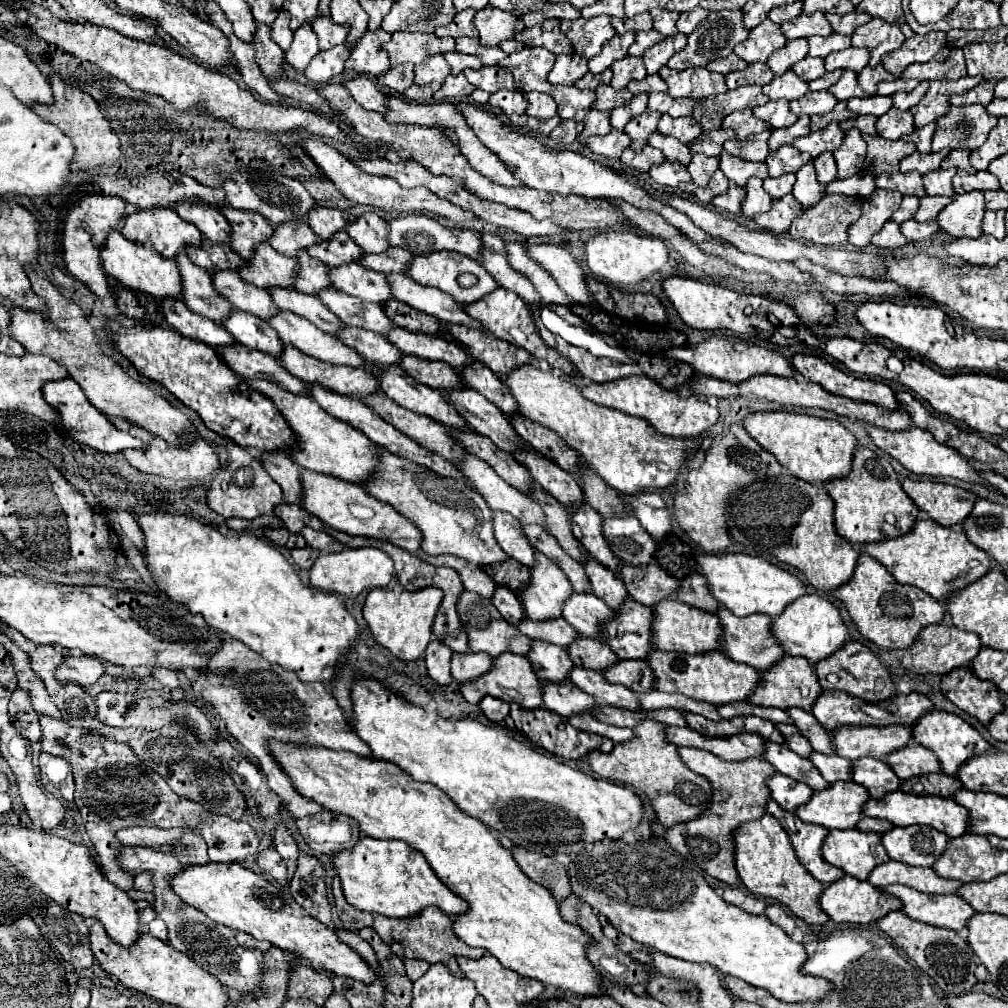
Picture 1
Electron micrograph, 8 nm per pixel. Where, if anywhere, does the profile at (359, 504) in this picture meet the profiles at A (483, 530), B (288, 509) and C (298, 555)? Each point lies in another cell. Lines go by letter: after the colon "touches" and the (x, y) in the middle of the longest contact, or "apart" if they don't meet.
A: touches (397, 512)
B: touches (304, 508)
C: apart

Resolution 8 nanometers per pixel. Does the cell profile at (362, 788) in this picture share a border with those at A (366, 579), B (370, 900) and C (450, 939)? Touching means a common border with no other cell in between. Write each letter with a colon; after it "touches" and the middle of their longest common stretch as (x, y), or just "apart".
A: apart
B: touches (429, 866)
C: touches (463, 940)

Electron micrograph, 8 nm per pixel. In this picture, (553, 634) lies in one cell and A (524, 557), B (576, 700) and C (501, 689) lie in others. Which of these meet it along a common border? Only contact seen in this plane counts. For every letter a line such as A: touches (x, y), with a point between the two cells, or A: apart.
A: apart
B: apart
C: apart

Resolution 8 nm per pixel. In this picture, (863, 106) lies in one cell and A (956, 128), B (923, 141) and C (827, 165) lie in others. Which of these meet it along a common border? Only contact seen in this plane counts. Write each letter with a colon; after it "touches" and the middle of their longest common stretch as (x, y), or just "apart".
A: apart
B: apart
C: apart

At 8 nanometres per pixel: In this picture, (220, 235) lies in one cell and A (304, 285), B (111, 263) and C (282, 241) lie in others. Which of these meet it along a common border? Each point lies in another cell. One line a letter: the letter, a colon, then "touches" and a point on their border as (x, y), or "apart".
A: apart
B: apart
C: apart

